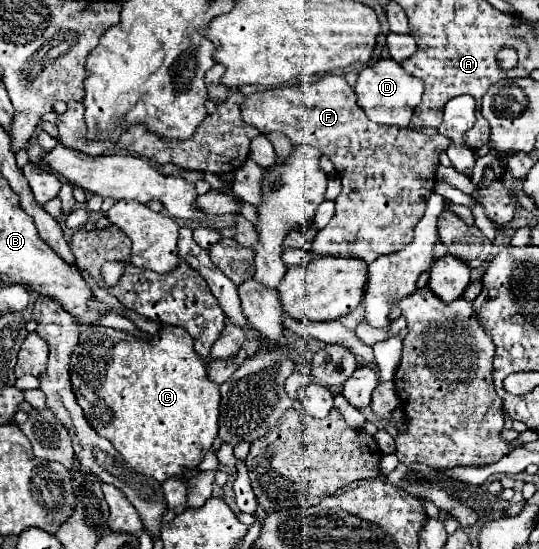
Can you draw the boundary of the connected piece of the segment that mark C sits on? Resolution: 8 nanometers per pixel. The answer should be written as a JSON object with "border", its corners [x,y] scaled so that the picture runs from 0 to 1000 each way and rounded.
{"border":[[[154,594],[147,601],[147,627],[135,638],[135,652],[128,659],[128,685],[132,685],[132,703],[135,718],[143,725],[143,736],[154,743],[154,754],[173,783],[199,798],[213,820],[228,831],[228,838],[247,849],[258,863],[276,867],[291,878],[306,878],[310,871],[340,871],[347,856],[365,856],[377,831],[391,816],[399,794],[403,794],[403,758],[406,758],[406,699],[391,696],[384,689],[384,659],[358,638],[358,616],[351,612],[347,601],[328,597],[328,594],[299,594],[299,605],[284,612],[284,619],[258,619],[236,605],[213,601],[213,597],[195,597],[195,594]]]}

